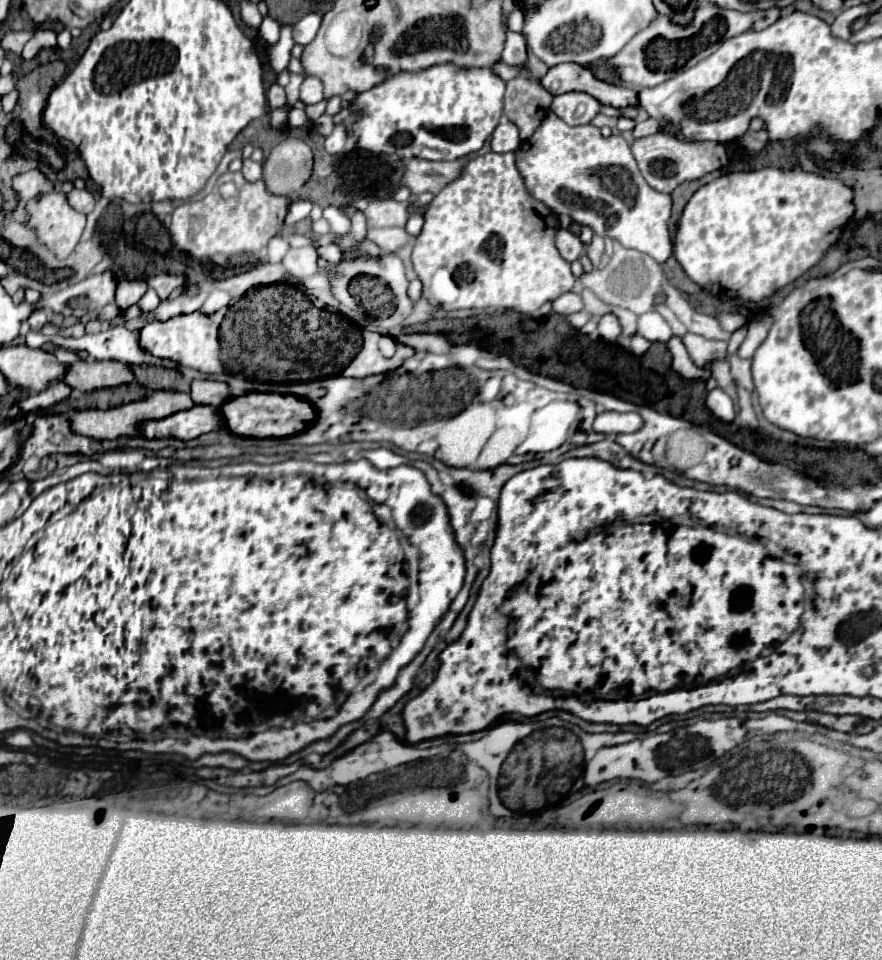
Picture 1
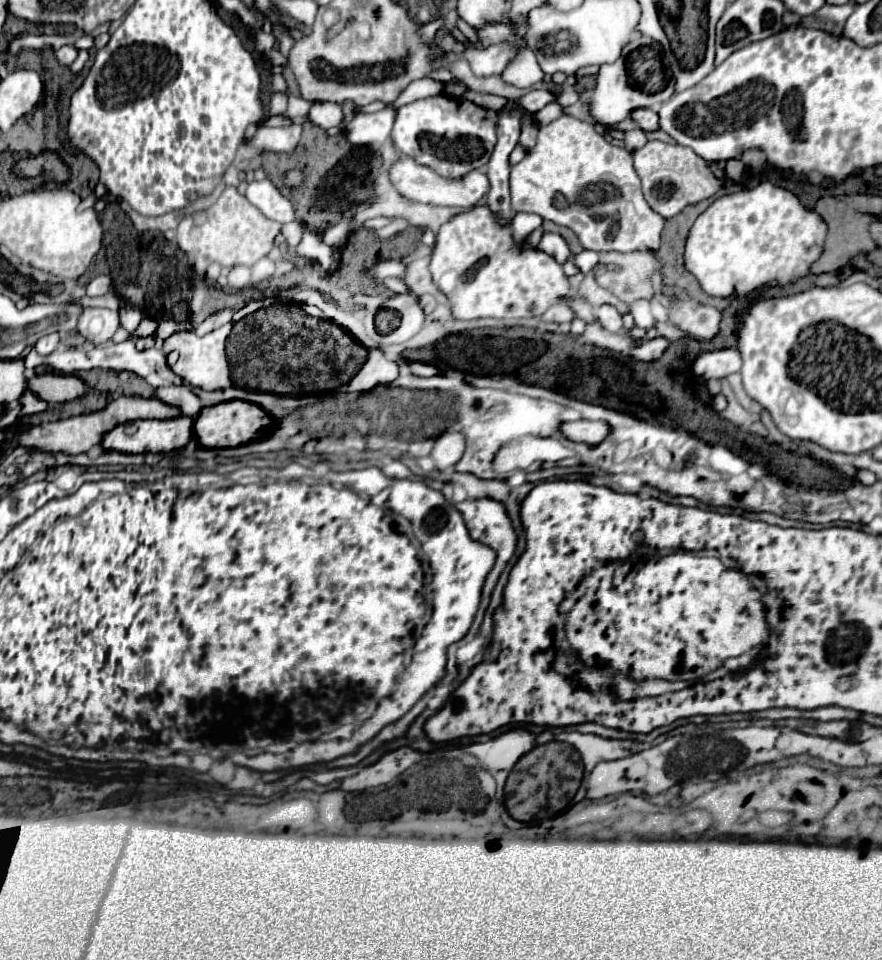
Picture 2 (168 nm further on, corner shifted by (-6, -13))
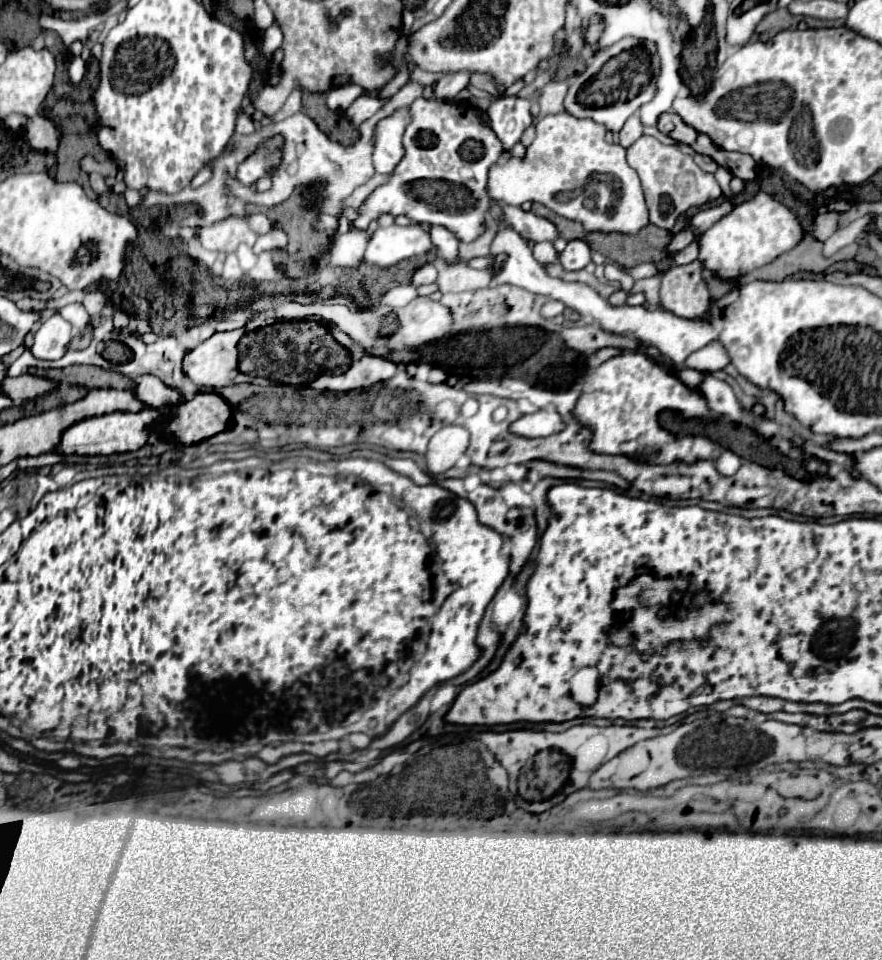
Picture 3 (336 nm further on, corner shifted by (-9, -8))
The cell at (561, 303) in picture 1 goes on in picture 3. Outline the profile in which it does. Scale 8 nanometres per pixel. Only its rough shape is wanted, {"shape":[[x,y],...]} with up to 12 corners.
{"shape":[[554,299],[542,305],[542,317],[552,317],[564,313],[566,305]]}

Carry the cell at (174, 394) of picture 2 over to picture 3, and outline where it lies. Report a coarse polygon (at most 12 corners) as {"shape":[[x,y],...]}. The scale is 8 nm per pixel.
{"shape":[[154,375],[136,381],[134,395],[150,409],[162,411],[184,397]]}

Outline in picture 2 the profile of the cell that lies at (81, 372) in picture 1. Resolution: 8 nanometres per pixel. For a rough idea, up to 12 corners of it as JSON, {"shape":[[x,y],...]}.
{"shape":[[47,372],[31,376],[29,390],[51,406],[87,392],[79,376]]}

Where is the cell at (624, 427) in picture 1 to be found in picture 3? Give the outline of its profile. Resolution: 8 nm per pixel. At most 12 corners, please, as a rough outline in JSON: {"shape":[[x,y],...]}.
{"shape":[[536,411],[510,425],[518,437],[548,437],[564,429],[558,413]]}

